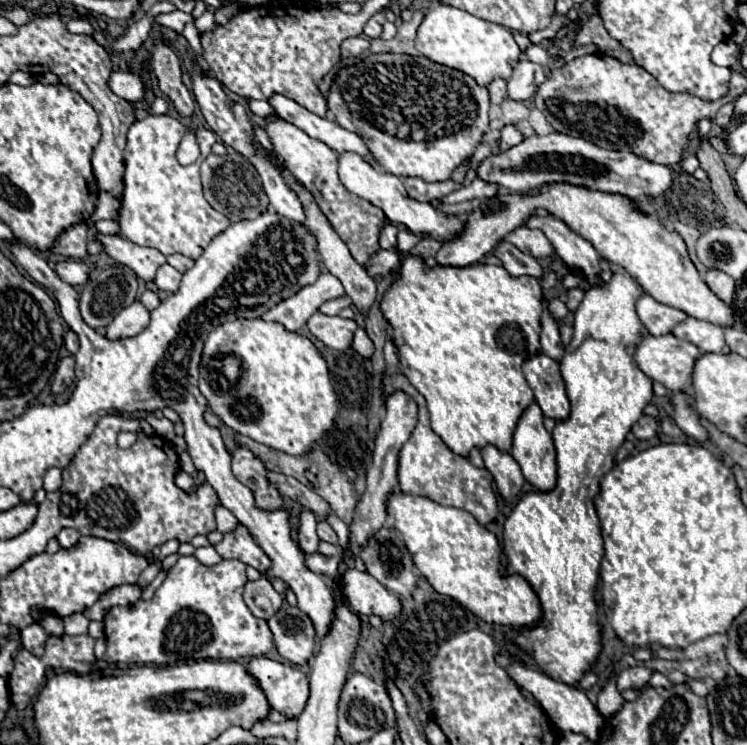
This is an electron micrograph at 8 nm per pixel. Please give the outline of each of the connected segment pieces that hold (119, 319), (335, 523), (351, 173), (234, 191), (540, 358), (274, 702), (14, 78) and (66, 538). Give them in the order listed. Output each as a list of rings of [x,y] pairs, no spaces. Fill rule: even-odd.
[[[135,300],[129,308],[119,312],[119,316],[115,316],[115,320],[107,326],[105,336],[109,340],[137,336],[139,332],[143,332],[143,328],[147,328],[147,316],[149,316],[147,308],[139,300]]]
[[[333,512],[331,514],[327,514],[327,518],[325,518],[327,522],[329,522],[329,526],[337,532],[337,536],[339,536],[339,546],[345,550],[347,548],[347,544],[349,544],[349,526],[343,522],[343,520],[339,520]]]
[[[341,152],[339,158],[337,158],[337,164],[339,164],[337,172],[339,172],[339,178],[341,178],[343,186],[349,192],[357,194],[359,198],[363,198],[363,200],[371,202],[373,206],[381,208],[385,212],[385,216],[389,218],[389,222],[403,224],[413,234],[417,234],[417,232],[431,234],[437,240],[449,240],[457,232],[461,232],[461,228],[465,224],[461,218],[451,216],[451,214],[443,214],[437,208],[433,208],[431,204],[427,204],[427,202],[417,202],[417,200],[409,198],[399,176],[377,170],[373,164],[367,164],[367,160],[363,160],[363,156],[355,156],[355,152]]]
[[[229,150],[225,156],[209,154],[207,160],[201,164],[201,182],[203,182],[205,200],[217,212],[225,214],[231,222],[253,220],[255,216],[263,214],[269,208],[269,200],[267,194],[263,192],[255,166],[235,150]]]
[[[537,352],[523,362],[523,374],[543,414],[555,420],[565,420],[569,416],[569,400],[559,372],[559,362],[543,352]]]
[[[261,656],[247,662],[247,672],[255,678],[271,708],[287,718],[297,718],[303,712],[309,696],[309,678],[297,666]]]
[[[13,72],[11,76],[9,76],[9,82],[11,84],[17,84],[17,86],[31,86],[31,84],[35,84],[37,80],[29,74],[29,72]]]
[[[63,528],[63,530],[57,534],[57,540],[59,540],[59,544],[61,544],[63,548],[71,548],[71,546],[77,544],[79,536],[81,536],[81,534],[79,534],[75,528]]]

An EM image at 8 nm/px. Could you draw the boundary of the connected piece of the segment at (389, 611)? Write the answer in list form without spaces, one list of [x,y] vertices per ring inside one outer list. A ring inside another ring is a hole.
[[[349,568],[345,572],[345,576],[341,578],[341,586],[347,604],[357,614],[377,614],[383,622],[391,622],[399,618],[403,610],[399,596],[389,592],[371,574],[359,572],[357,568]]]

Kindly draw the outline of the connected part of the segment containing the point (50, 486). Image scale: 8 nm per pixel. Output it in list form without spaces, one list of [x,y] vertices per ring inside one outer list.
[[[49,468],[43,480],[43,488],[45,492],[55,492],[61,488],[61,470],[59,468]]]

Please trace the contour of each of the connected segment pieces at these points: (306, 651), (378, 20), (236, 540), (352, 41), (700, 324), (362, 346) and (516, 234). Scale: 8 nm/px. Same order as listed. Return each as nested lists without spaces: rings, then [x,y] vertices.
[[[283,606],[269,618],[269,628],[273,632],[273,644],[285,660],[303,666],[313,658],[315,628],[305,612]]]
[[[379,10],[367,24],[365,24],[365,34],[369,38],[379,38],[381,30],[383,30],[383,22],[385,22],[385,10]]]
[[[239,524],[239,528],[231,534],[225,534],[223,542],[215,544],[215,550],[221,558],[235,558],[241,560],[247,566],[253,566],[259,572],[267,572],[271,568],[271,560],[265,556],[265,552],[255,544],[251,534],[245,526]]]
[[[361,36],[357,38],[347,38],[341,44],[341,56],[343,58],[359,58],[365,50],[369,50],[369,40],[363,40]]]
[[[691,316],[687,320],[683,320],[683,324],[677,324],[673,328],[673,334],[679,340],[687,340],[687,342],[695,344],[703,352],[721,352],[721,348],[725,346],[725,336],[723,336],[721,326],[703,322],[703,320],[691,318]]]
[[[357,328],[355,338],[353,338],[353,348],[363,356],[363,358],[371,358],[373,356],[373,342],[367,336],[367,332],[363,328]]]
[[[519,226],[511,234],[507,234],[505,240],[509,240],[521,252],[525,252],[525,254],[529,252],[533,258],[547,258],[553,254],[553,246],[541,230],[531,230],[527,226]]]

